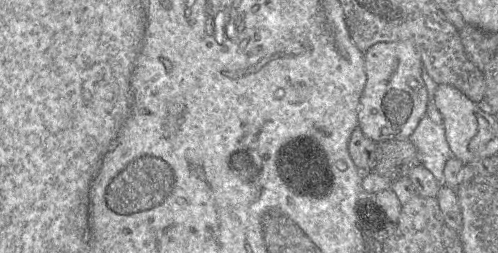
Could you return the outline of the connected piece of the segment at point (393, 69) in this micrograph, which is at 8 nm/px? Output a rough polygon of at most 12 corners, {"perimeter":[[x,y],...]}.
{"perimeter":[[411,41],[364,53],[358,127],[409,139],[428,104]]}

